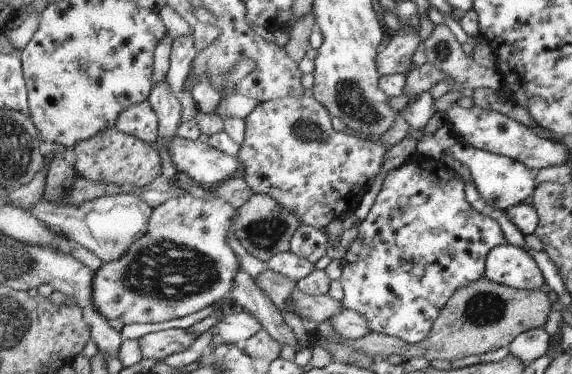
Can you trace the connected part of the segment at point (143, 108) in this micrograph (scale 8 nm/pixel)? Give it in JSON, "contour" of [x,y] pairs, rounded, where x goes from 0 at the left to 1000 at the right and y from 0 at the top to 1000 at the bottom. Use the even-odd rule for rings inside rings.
{"contour":[[[250,270],[219,294],[199,340],[269,388],[276,369],[278,318],[260,273]]]}

